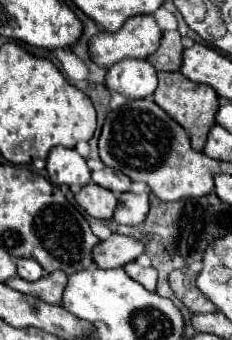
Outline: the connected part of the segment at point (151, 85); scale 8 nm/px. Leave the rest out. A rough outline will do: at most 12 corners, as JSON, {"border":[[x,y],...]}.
{"border":[[122,60],[106,88],[128,100],[150,98],[158,86],[148,60]]}

